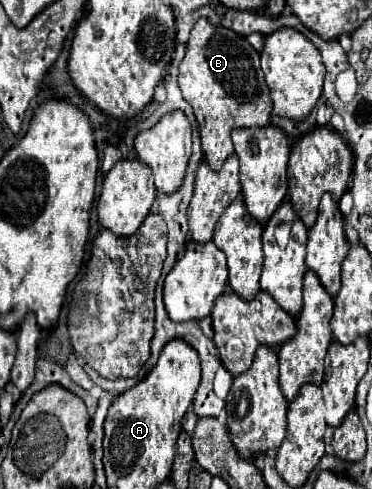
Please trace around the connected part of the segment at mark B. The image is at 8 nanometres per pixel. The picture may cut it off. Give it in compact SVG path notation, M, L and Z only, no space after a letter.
M200 18L190 32L186 56L180 64L178 84L184 100L192 106L200 126L204 160L212 170L220 170L226 158L234 156L230 132L234 128L262 128L270 124L272 102L264 74L260 70L260 54L236 32L214 26Z

